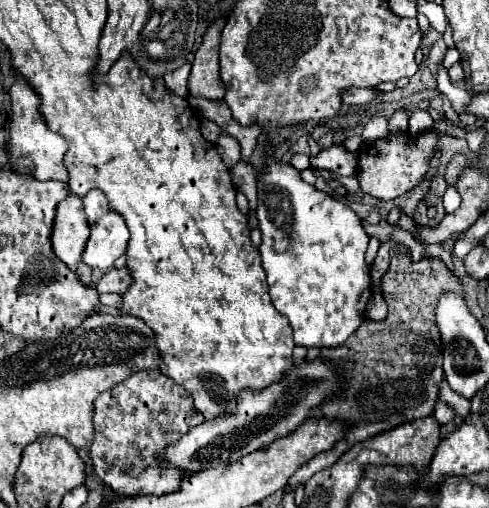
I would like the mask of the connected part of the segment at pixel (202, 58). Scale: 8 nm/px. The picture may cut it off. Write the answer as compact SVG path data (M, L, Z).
M217 19L205 33L199 51L195 53L195 63L189 75L191 97L221 101L225 95L225 85L219 75L219 35L223 25L225 19Z

